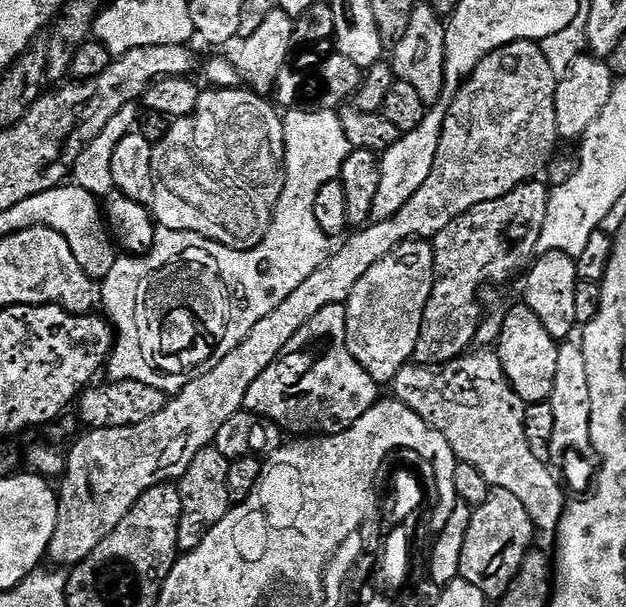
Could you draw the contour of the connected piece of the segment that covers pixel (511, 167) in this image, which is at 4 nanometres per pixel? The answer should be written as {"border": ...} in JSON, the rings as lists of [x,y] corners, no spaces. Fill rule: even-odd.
{"border":[[[517,40],[492,54],[488,54],[480,62],[480,66],[470,77],[462,81],[462,88],[449,101],[444,118],[444,126],[440,134],[440,150],[436,150],[436,162],[432,166],[432,174],[428,174],[428,182],[400,206],[396,214],[387,220],[371,222],[355,231],[354,236],[347,235],[341,241],[342,245],[335,247],[315,272],[308,274],[272,314],[260,318],[256,326],[208,374],[188,382],[182,391],[173,398],[167,399],[166,408],[160,410],[148,422],[140,422],[136,426],[124,426],[123,428],[91,428],[74,444],[74,449],[68,452],[66,459],[66,471],[61,477],[60,495],[58,497],[58,521],[55,533],[52,534],[49,559],[54,559],[58,566],[73,566],[79,564],[116,526],[120,526],[120,518],[136,506],[136,502],[147,492],[149,488],[155,488],[157,484],[177,481],[188,470],[192,458],[200,454],[200,450],[211,447],[220,434],[220,426],[232,418],[232,414],[243,411],[248,389],[252,382],[276,362],[276,358],[288,346],[292,338],[296,338],[296,330],[304,326],[324,310],[324,306],[333,304],[345,304],[356,282],[375,266],[376,262],[384,258],[390,251],[407,240],[420,240],[433,238],[437,232],[444,230],[448,222],[452,222],[460,214],[472,210],[472,206],[480,206],[480,202],[492,202],[504,194],[508,194],[513,188],[519,188],[547,171],[548,165],[555,159],[554,151],[560,145],[560,137],[556,130],[556,102],[554,95],[558,89],[559,77],[552,74],[552,66],[548,66],[548,58],[544,58],[541,43],[533,40]]]}

